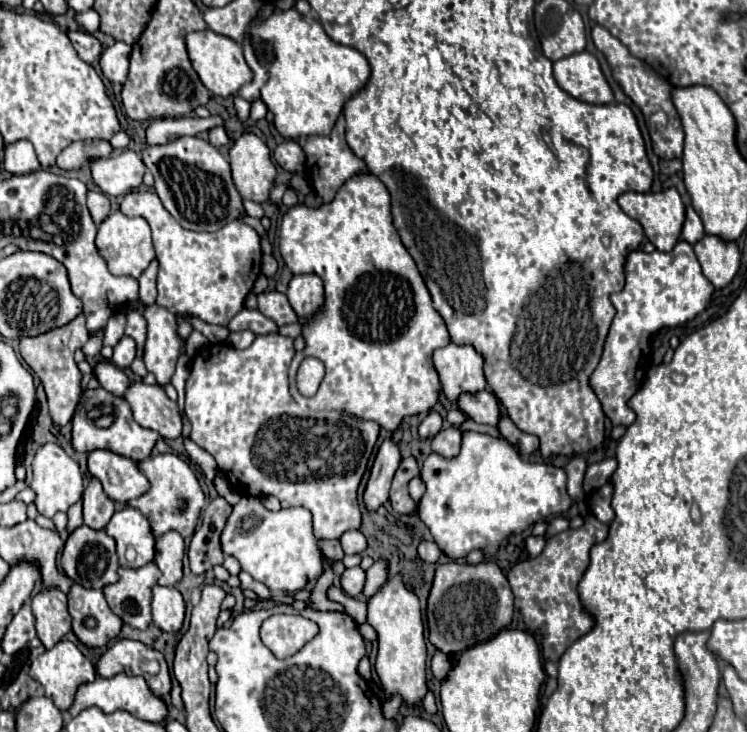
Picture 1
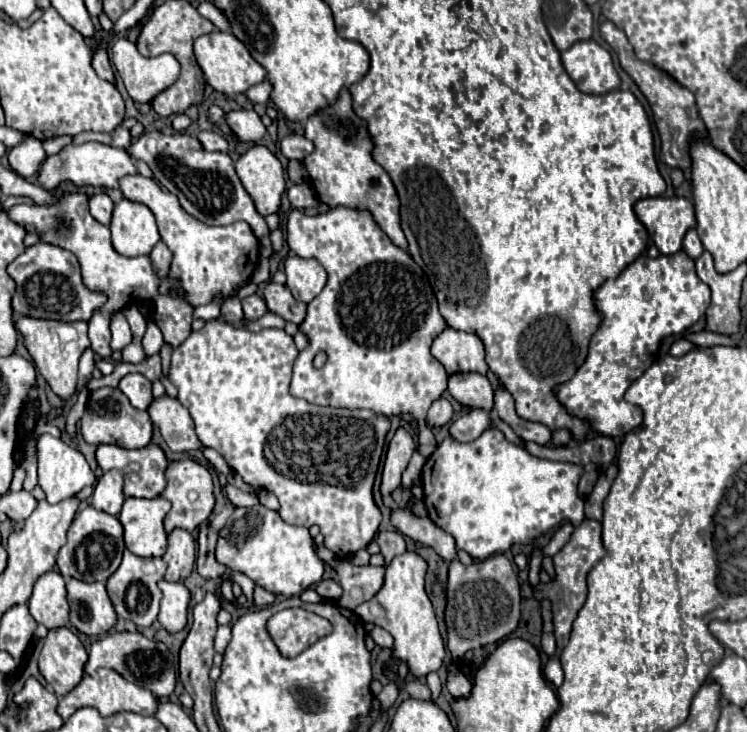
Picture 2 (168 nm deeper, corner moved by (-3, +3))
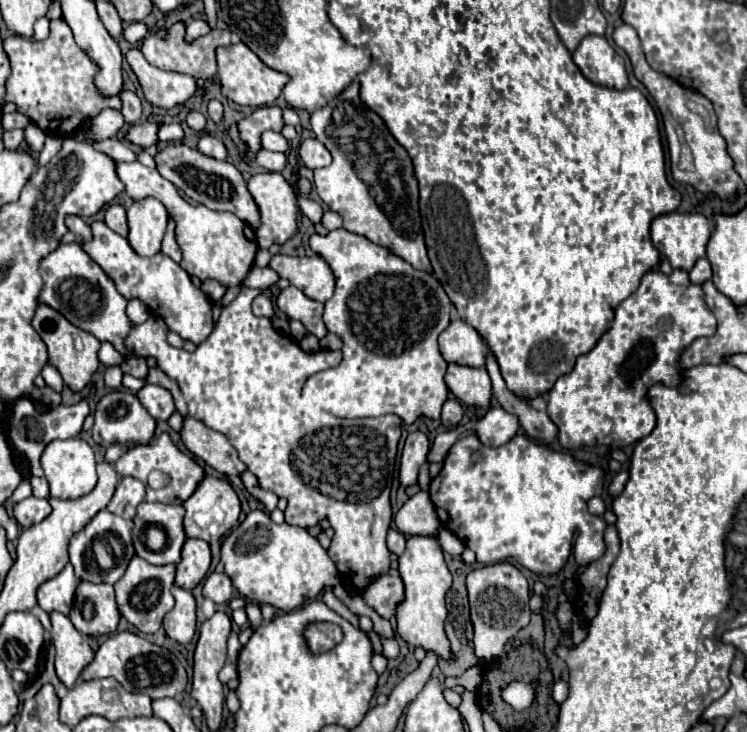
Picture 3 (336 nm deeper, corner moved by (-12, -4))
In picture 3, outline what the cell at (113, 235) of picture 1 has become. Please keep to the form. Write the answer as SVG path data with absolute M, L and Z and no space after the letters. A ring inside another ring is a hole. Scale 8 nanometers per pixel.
M144 198L128 208L128 242L140 256L152 256L160 250L168 222L166 206L156 198Z

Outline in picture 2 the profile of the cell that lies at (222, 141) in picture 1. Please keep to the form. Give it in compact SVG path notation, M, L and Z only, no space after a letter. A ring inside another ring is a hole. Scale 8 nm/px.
M201 131L197 135L197 139L203 143L203 147L207 151L227 151L229 145L227 145L227 139L215 131Z

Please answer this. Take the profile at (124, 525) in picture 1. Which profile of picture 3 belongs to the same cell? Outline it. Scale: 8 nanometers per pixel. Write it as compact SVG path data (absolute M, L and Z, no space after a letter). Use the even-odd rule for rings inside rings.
M142 502L134 516L134 528L132 528L132 540L134 540L136 554L150 564L178 564L182 544L186 542L182 518L184 518L182 504ZM148 526L158 526L166 534L166 544L158 552L148 550L146 546Z

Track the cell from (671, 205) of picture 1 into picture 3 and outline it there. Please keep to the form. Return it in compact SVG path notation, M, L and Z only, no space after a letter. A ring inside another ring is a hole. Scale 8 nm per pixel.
M670 212L654 218L652 222L652 244L660 250L662 256L668 258L672 268L680 270L690 270L696 260L706 256L706 244L710 240L714 226L702 216L702 214L680 214L680 212Z

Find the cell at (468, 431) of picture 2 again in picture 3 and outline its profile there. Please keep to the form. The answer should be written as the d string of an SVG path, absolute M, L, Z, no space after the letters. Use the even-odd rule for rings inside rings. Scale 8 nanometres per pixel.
M500 406L490 408L488 414L480 422L474 424L474 432L478 434L478 438L486 446L502 446L502 444L506 444L516 436L518 430L520 430L518 416L506 412Z

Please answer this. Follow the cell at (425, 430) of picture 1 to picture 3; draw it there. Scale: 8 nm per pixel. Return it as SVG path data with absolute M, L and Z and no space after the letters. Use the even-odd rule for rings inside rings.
M446 400L444 408L442 408L442 424L446 428L454 428L462 420L462 414L464 414L464 410L458 400Z

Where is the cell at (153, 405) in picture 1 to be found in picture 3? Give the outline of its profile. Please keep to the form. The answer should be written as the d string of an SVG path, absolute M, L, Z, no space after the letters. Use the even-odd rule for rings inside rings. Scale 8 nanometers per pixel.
M186 416L182 428L182 440L186 448L196 456L210 464L224 476L242 476L246 470L244 462L238 458L236 448L226 440L224 434L208 430L200 420Z

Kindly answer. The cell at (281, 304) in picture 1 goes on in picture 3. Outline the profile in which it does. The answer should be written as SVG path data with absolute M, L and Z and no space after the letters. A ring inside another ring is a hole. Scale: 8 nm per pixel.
M288 286L286 290L280 292L280 296L276 298L276 304L288 318L300 320L310 334L314 334L318 338L326 336L328 330L326 330L326 324L322 322L322 312L324 312L322 302L308 298L296 286Z

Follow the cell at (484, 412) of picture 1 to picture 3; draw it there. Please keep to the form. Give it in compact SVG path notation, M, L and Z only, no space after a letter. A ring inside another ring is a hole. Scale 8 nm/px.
M448 364L446 372L448 390L468 406L488 406L492 396L492 384L486 368L470 368L460 364Z

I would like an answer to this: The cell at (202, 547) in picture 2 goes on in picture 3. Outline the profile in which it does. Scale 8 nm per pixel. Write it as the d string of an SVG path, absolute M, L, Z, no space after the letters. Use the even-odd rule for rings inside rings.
M214 572L214 574L210 574L206 578L202 594L204 594L204 598L210 598L214 604L224 604L224 602L228 602L232 598L232 590L234 588L232 588L230 578L226 574Z

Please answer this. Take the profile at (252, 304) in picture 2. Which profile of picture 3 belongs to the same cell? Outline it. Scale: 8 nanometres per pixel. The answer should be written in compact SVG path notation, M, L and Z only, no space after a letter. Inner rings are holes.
M258 294L258 296L254 298L254 302L252 302L252 312L254 312L256 316L272 318L272 316L274 316L274 306L272 306L272 302L270 302L268 296Z

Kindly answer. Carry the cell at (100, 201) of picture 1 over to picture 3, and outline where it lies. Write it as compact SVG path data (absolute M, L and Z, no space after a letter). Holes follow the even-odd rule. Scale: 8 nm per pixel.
M112 204L106 210L106 220L104 220L114 232L118 232L120 236L128 236L128 224L126 224L126 210L118 204Z

